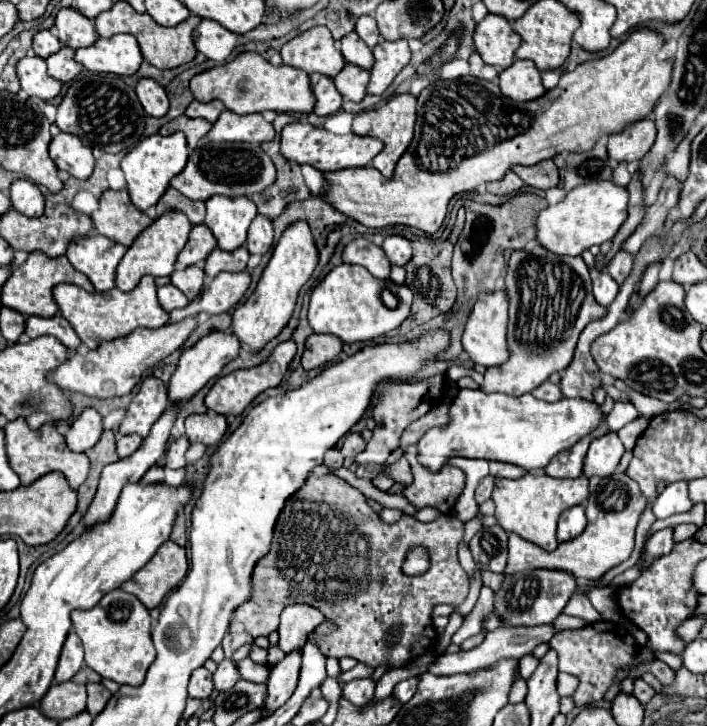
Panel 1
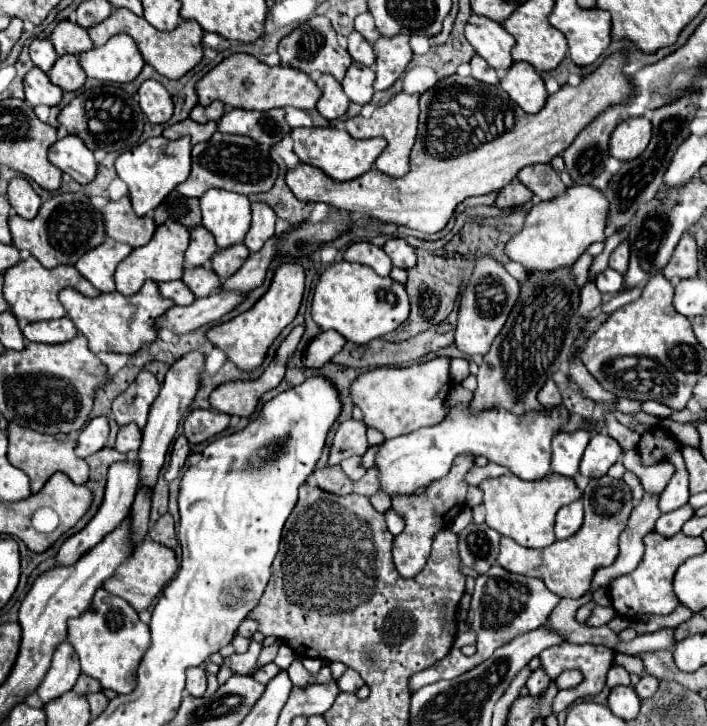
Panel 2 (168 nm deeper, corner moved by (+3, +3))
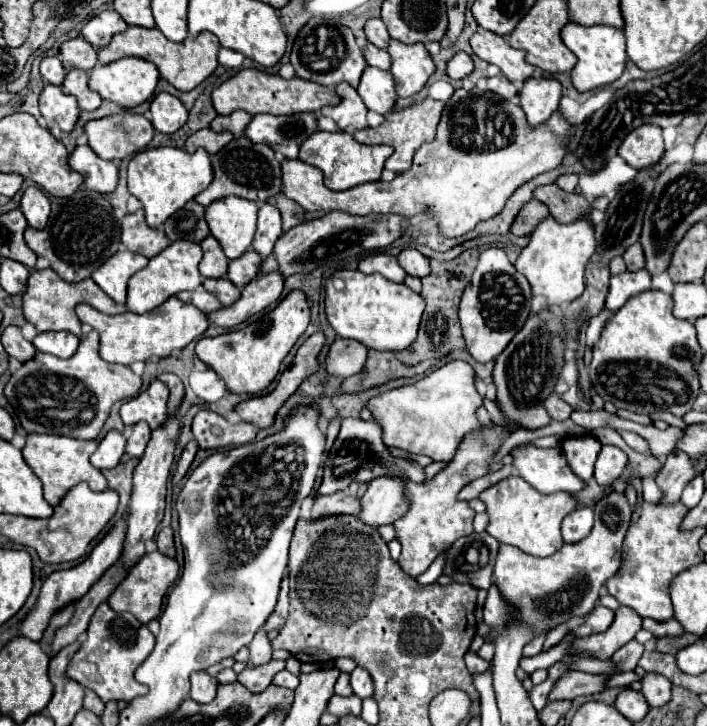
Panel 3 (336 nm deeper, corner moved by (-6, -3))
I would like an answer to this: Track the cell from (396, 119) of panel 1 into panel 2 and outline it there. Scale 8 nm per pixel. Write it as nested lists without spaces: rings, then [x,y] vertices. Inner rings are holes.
[[[399,92],[385,106],[375,108],[371,118],[355,116],[355,118],[347,120],[347,132],[353,138],[381,136],[387,140],[387,148],[379,154],[375,166],[377,166],[377,170],[381,170],[383,174],[389,174],[393,178],[401,178],[409,172],[409,152],[415,144],[417,126],[419,126],[419,94],[407,94],[407,92]]]

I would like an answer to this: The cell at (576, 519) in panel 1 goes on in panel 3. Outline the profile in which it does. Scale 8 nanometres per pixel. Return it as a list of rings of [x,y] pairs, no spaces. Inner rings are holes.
[[[578,506],[576,510],[572,510],[564,522],[562,522],[562,538],[564,542],[580,542],[582,538],[586,538],[586,534],[590,534],[594,524],[594,512],[588,506]]]

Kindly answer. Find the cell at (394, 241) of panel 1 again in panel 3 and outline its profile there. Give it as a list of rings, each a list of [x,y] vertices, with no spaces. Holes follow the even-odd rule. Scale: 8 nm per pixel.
[[[404,248],[398,254],[398,262],[406,270],[406,274],[410,274],[410,276],[424,278],[424,276],[430,274],[430,262],[428,262],[428,258],[424,258],[416,248]]]

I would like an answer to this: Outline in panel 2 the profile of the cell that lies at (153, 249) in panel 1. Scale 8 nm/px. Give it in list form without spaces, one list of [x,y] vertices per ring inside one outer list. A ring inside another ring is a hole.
[[[167,220],[163,226],[155,230],[153,240],[147,246],[135,248],[123,262],[119,262],[117,272],[115,272],[115,284],[117,290],[123,296],[133,296],[141,290],[145,280],[153,282],[169,282],[169,280],[181,280],[183,276],[183,254],[189,246],[189,230],[183,228],[179,222]]]

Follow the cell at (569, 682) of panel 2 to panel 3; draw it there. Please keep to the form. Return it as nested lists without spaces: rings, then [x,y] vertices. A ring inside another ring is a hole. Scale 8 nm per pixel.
[[[634,671],[616,673],[606,681],[605,688],[626,687],[632,682],[640,680],[641,678]]]

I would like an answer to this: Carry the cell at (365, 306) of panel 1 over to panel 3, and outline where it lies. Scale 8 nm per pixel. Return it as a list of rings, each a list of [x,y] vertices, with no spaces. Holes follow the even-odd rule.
[[[338,270],[338,272],[334,272],[330,276],[330,280],[326,282],[324,302],[326,302],[326,318],[328,318],[330,326],[334,328],[334,332],[340,338],[358,340],[366,348],[372,348],[372,350],[392,350],[394,352],[394,350],[408,348],[416,340],[420,316],[424,312],[424,300],[420,298],[420,294],[412,292],[408,286],[394,284],[380,274],[370,274],[368,276],[368,274],[362,274],[360,270]],[[334,278],[340,278],[344,282],[344,290],[334,288]]]

